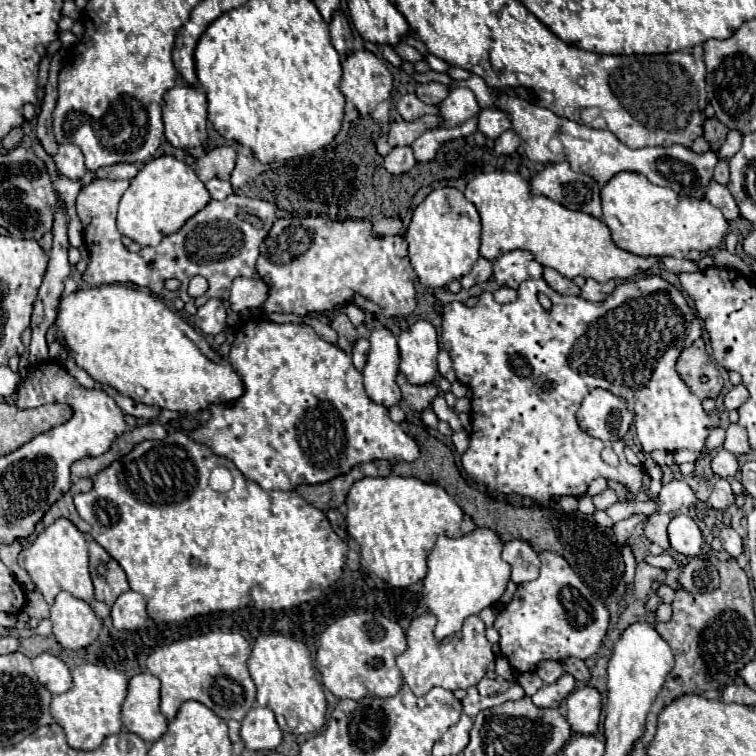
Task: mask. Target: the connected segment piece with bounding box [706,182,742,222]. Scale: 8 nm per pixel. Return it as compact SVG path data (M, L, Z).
M710 182L708 192L706 192L706 200L712 202L712 204L724 214L724 218L726 218L728 222L742 218L742 216L740 216L740 210L738 210L738 204L736 204L736 200L732 198L732 194L728 192L726 186L722 186L722 184L718 184L718 182Z

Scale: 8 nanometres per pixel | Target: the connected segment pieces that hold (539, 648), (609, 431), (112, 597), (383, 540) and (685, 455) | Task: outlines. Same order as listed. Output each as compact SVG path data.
M540 552L540 576L532 582L518 584L518 590L512 598L512 602L498 614L494 628L500 634L500 654L508 658L510 666L516 672L534 672L534 668L542 660L556 660L562 662L566 658L580 658L586 660L594 656L608 630L608 610L606 606L596 600L590 590L584 586L584 582L576 576L576 572L570 568L570 564L552 552Z
M592 390L576 414L580 428L598 440L620 440L632 424L632 412L624 398L608 390Z
M90 540L90 574L96 588L96 600L106 602L108 606L128 590L122 566L94 540Z
M388 476L388 478L362 478L358 480L348 498L346 498L346 526L348 536L360 544L362 558L368 562L370 570L388 582L390 586L410 586L420 582L426 576L426 558L440 534L450 538L460 538L460 524L462 524L462 510L458 504L446 494L446 490L438 484L426 484L418 478L402 478L402 476Z
M680 450L677 451L676 454L673 454L674 458L676 458L676 463L678 465L686 462L696 462L704 457L704 455L700 452L691 451L691 450Z

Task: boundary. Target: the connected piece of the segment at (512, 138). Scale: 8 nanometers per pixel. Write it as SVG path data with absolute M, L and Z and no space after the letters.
M508 130L506 134L502 134L502 136L496 140L494 150L496 150L498 154L506 154L506 156L510 156L510 154L516 152L518 146L520 146L520 138L518 138L518 134L514 134L512 130Z

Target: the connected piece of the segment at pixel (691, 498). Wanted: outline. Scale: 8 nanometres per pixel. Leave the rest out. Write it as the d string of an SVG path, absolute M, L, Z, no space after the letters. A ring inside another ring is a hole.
M672 480L672 482L668 482L668 484L662 486L658 502L660 502L660 512L674 512L674 510L680 510L680 508L678 506L668 506L670 502L688 506L688 502L700 502L700 500L696 498L696 494L688 486L688 482L684 482L684 480ZM664 502L666 502L666 506L664 506Z

